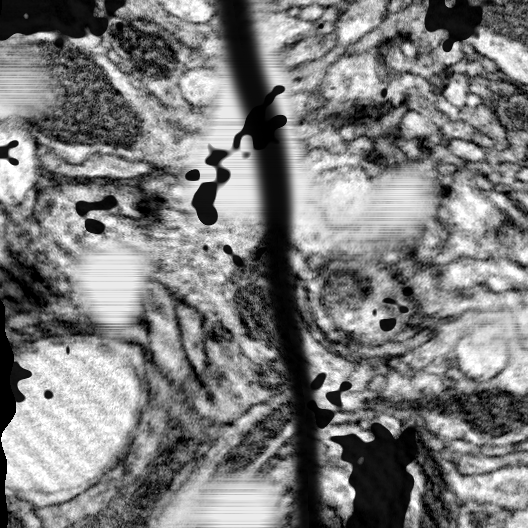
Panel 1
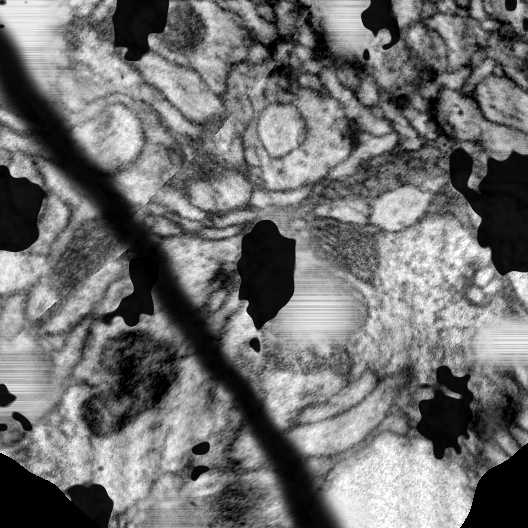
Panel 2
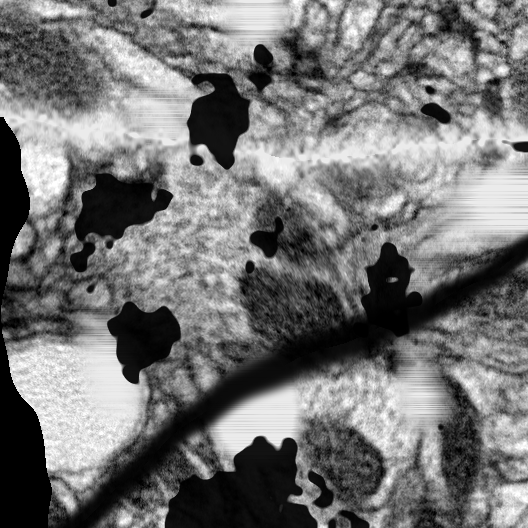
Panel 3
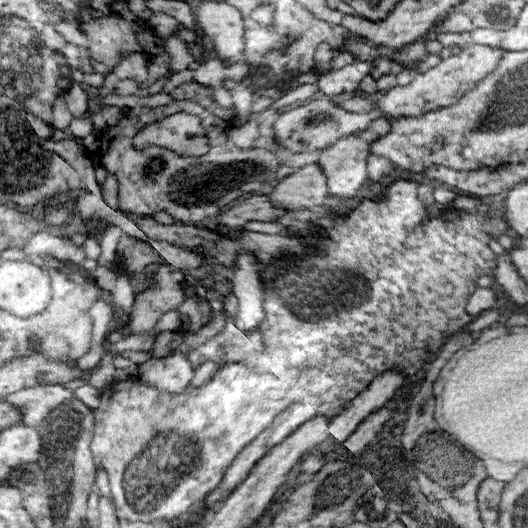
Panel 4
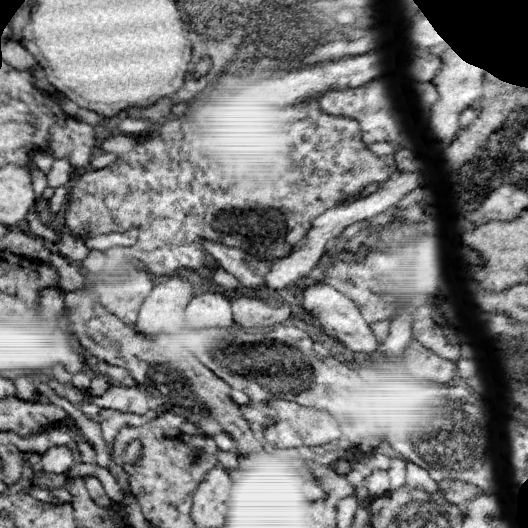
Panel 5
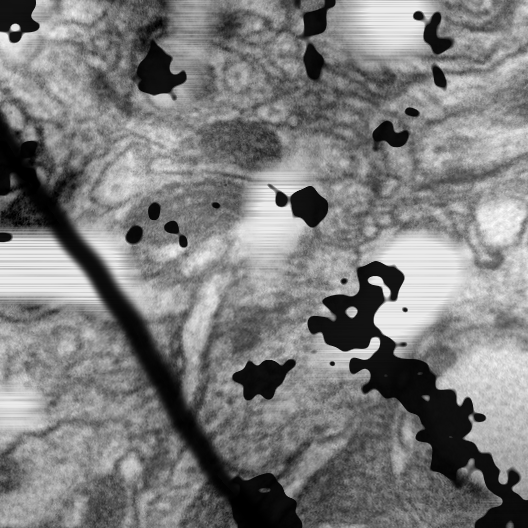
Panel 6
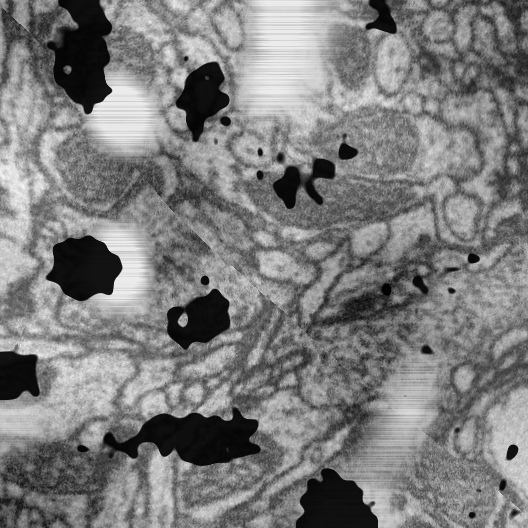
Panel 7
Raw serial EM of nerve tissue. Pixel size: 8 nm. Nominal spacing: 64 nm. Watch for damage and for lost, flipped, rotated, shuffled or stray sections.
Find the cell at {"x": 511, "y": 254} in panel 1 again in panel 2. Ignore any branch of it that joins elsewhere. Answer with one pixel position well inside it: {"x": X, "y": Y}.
{"x": 199, "y": 33}

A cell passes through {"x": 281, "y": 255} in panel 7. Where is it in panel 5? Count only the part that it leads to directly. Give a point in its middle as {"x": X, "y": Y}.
{"x": 335, "y": 312}

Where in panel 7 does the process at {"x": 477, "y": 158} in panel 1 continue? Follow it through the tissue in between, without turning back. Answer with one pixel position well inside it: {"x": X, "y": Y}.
{"x": 181, "y": 119}

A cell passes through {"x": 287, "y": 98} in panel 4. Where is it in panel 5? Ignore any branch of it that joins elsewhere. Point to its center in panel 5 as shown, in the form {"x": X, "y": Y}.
{"x": 111, "y": 421}

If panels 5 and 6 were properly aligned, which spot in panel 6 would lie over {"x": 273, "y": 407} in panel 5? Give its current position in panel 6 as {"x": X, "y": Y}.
{"x": 157, "y": 175}

